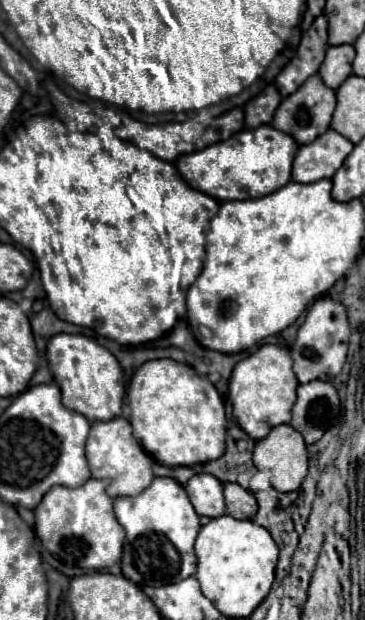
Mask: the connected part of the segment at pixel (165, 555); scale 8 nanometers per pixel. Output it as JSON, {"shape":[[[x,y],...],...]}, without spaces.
{"shape":[[[154,478],[138,496],[114,500],[114,512],[126,530],[122,574],[134,584],[164,586],[180,582],[196,572],[194,540],[200,530],[200,518],[194,512],[184,486],[174,478]]]}

